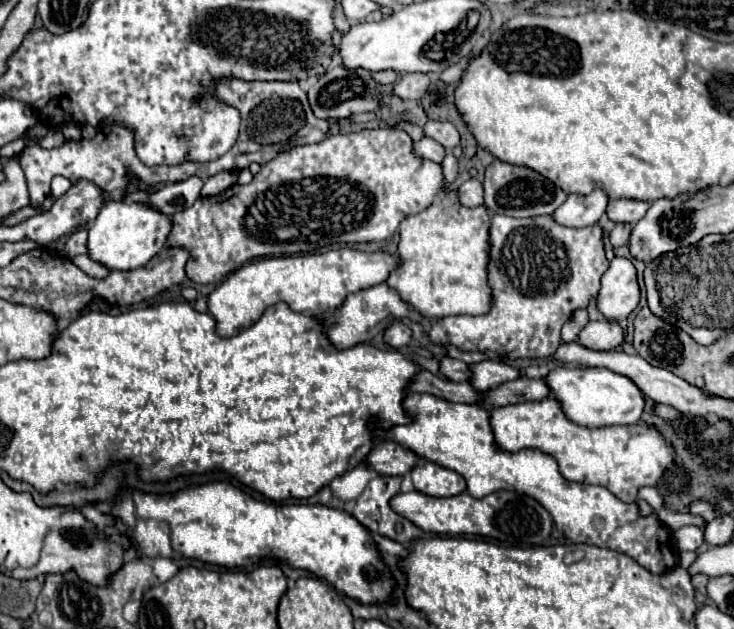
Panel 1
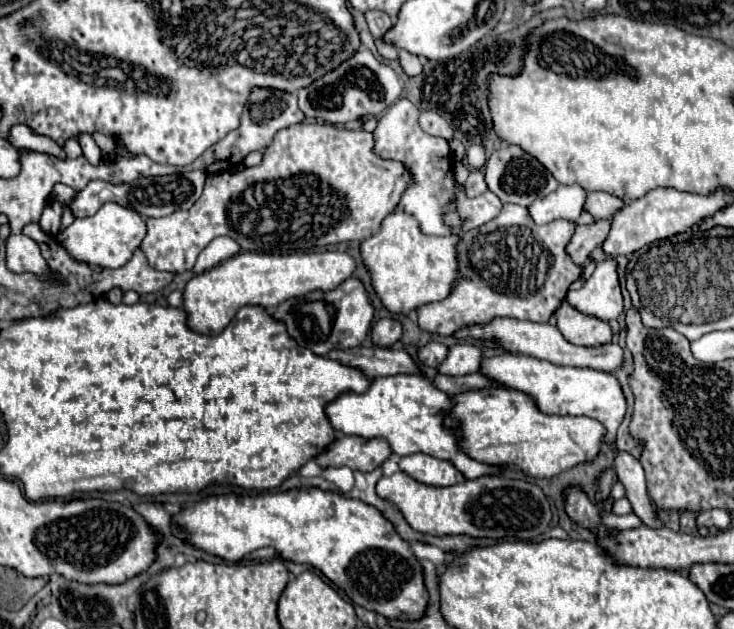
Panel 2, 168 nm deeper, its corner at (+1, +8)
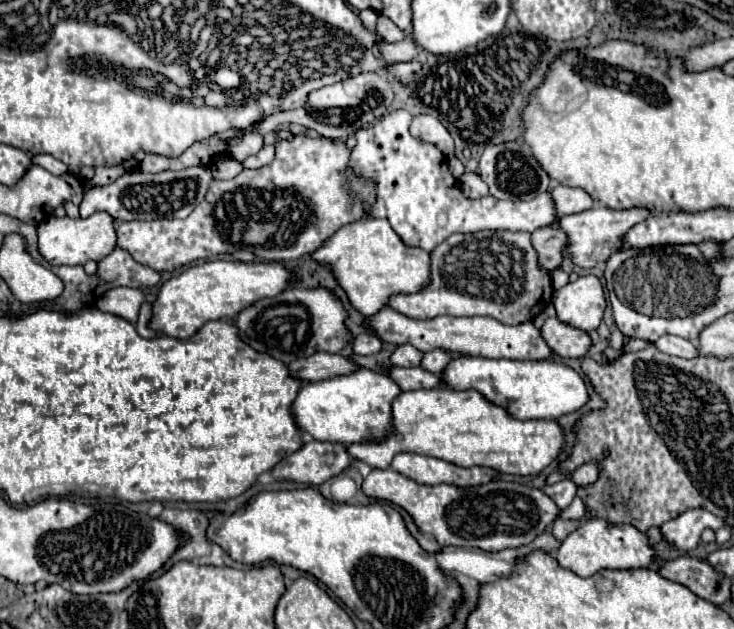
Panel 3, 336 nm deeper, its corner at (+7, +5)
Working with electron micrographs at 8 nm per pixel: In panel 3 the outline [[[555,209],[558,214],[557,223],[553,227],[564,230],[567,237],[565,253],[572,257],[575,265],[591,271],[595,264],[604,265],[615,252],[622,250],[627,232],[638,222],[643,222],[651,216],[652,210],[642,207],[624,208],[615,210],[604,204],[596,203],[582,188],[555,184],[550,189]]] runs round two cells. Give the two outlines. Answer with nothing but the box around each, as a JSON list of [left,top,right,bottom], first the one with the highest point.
[[550,184,596,217],[553,203,652,271]]

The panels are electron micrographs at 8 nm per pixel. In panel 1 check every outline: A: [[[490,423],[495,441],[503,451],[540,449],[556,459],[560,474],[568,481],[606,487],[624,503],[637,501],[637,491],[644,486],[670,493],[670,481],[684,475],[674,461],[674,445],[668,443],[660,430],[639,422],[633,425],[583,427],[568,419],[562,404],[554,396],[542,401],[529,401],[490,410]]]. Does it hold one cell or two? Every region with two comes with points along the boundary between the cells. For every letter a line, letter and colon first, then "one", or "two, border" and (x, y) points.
A: one

